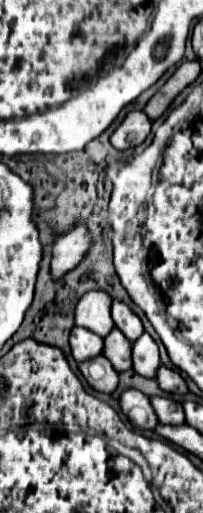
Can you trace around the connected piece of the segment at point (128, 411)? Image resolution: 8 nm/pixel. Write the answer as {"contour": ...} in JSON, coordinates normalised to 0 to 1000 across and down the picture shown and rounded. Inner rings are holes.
{"contour":[[[616,758],[586,774],[596,801],[645,817],[645,825],[685,836],[764,836],[773,809],[734,786],[734,774],[685,758]]]}

